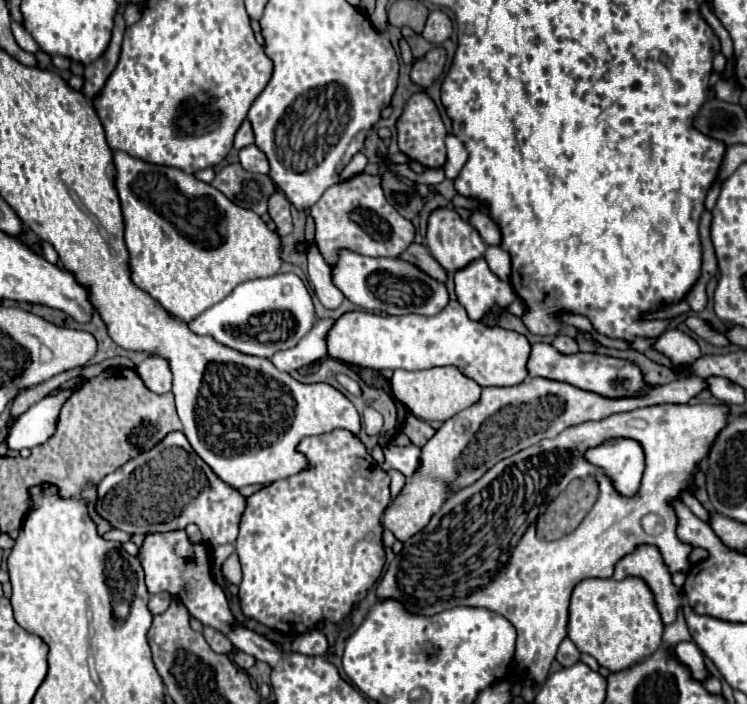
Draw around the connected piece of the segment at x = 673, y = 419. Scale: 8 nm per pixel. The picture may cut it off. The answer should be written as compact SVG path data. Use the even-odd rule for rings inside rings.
M654 404L654 406L644 406L640 410L630 410L624 414L612 414L600 422L584 422L580 426L564 430L552 440L544 440L510 458L504 458L500 464L492 466L478 482L452 494L444 502L444 506L432 516L428 526L404 542L402 552L384 570L384 576L376 586L376 598L398 600L400 604L404 604L404 608L410 614L420 614L420 616L434 616L456 606L486 608L486 610L498 612L518 632L516 654L510 662L510 668L514 670L510 680L520 682L522 672L526 672L528 684L536 686L544 682L548 676L550 664L556 656L556 650L568 634L568 606L570 606L572 590L578 582L586 578L612 578L616 562L624 558L626 554L632 554L642 544L656 546L670 572L688 570L690 546L676 536L678 516L672 502L680 500L680 494L684 490L692 494L696 492L694 476L698 474L698 466L708 458L708 452L716 436L728 424L728 414L730 414L730 408L726 404L696 404L696 406ZM616 438L630 438L630 440L640 442L646 456L642 484L640 484L640 490L632 498L616 492L612 482L606 482L600 470L588 460L584 460L584 452L588 448L596 448ZM516 472L520 474L522 482L514 488L508 478L512 478L512 474ZM588 474L594 474L600 482L600 498L590 510L590 514L566 538L552 540L552 542L540 540L536 536L534 522L540 514L542 504L546 504L544 498L550 498L550 492L562 492L572 478L588 476ZM650 512L658 514L664 520L664 534L650 536L642 530L640 520Z

